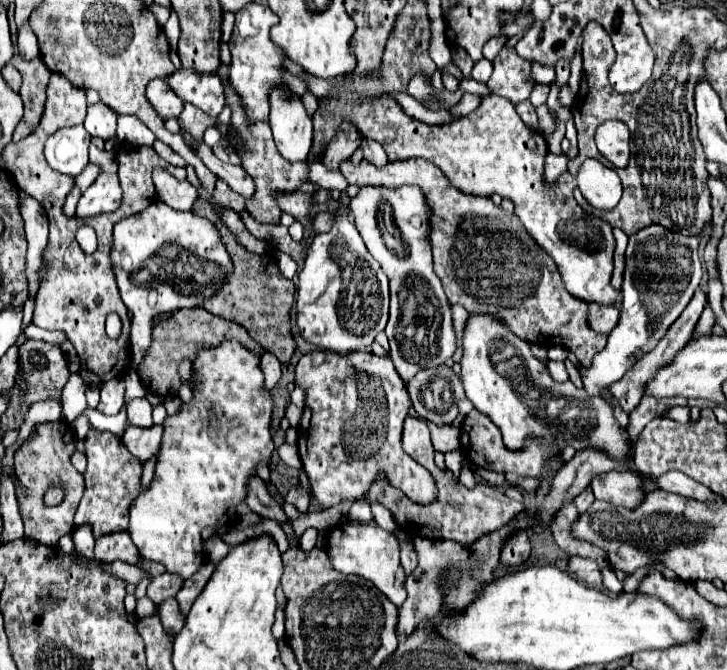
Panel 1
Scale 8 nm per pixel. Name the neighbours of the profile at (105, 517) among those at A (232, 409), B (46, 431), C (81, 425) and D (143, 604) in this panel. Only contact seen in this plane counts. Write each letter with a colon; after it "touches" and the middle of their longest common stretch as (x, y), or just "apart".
A: touches (128, 510)
B: touches (80, 501)
C: touches (86, 433)
D: apart

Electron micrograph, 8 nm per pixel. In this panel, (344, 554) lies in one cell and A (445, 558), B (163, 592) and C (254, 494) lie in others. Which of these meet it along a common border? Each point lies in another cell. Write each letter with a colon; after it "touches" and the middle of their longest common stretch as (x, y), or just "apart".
A: touches (405, 592)
B: apart
C: apart

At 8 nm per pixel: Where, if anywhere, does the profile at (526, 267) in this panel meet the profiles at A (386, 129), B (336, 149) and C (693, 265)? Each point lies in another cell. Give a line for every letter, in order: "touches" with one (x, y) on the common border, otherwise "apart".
A: touches (550, 258)
B: touches (341, 162)
C: touches (596, 353)

